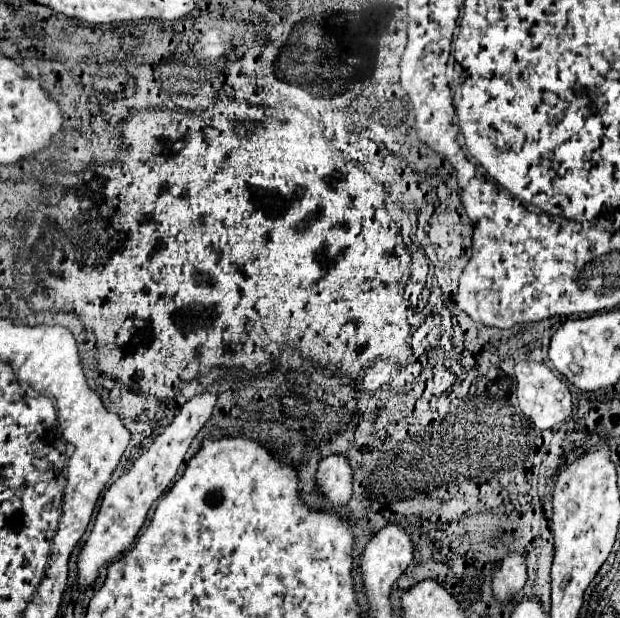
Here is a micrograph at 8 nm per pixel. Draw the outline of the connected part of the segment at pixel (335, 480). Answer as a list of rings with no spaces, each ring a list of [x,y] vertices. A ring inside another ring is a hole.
[[[341,454],[327,456],[319,462],[315,484],[327,504],[343,506],[351,498],[351,466]]]

